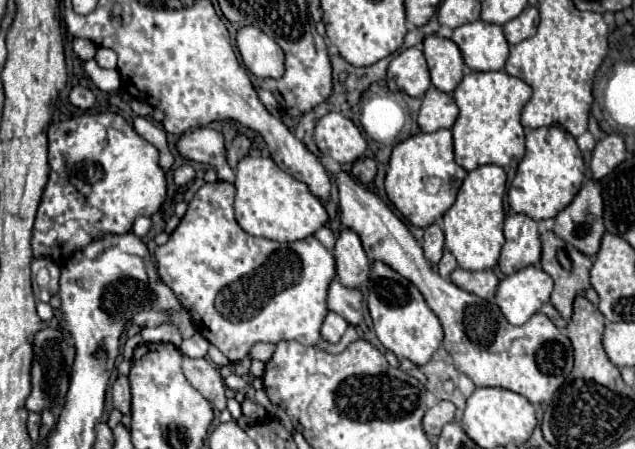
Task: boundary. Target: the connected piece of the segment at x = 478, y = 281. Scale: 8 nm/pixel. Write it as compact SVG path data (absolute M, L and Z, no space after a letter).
M455 269L451 273L451 281L457 287L461 287L461 289L465 289L465 291L481 297L481 299L487 299L487 301L493 299L497 283L499 283L499 279L493 271L473 273L473 271L465 271L465 269Z

